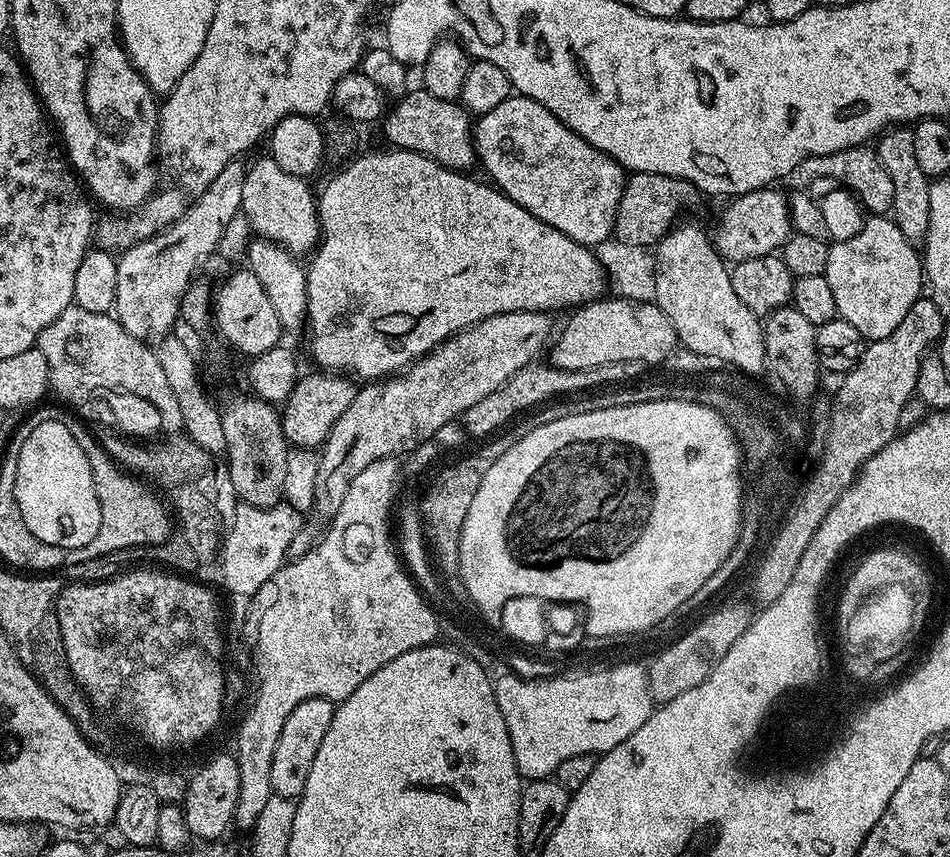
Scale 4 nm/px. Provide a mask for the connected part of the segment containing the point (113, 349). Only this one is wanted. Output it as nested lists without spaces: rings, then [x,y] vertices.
[[[75,306],[62,310],[42,330],[38,347],[50,370],[51,391],[62,399],[97,396],[105,400],[116,411],[117,418],[124,423],[123,431],[128,434],[142,431],[144,424],[152,432],[161,428],[164,434],[176,434],[183,429],[182,410],[162,371],[162,362],[158,362],[155,351],[145,341],[131,336],[115,315],[90,314],[90,310]]]

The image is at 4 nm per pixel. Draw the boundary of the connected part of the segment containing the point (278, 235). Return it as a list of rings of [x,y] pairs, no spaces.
[[[264,154],[264,157],[248,168],[246,178],[242,182],[242,216],[248,219],[248,224],[253,228],[257,237],[265,240],[272,240],[276,244],[281,244],[287,252],[291,252],[297,258],[304,258],[315,249],[320,243],[320,213],[318,211],[318,200],[308,189],[309,181],[302,176],[286,174],[278,162],[274,162],[271,155]]]

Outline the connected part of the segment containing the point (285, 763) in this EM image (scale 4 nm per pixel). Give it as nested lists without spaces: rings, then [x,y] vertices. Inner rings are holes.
[[[325,696],[298,702],[298,706],[290,710],[290,718],[286,718],[282,734],[278,734],[278,746],[274,746],[274,763],[270,766],[270,786],[275,795],[296,800],[302,790],[306,790],[306,778],[310,778],[314,754],[318,754],[318,746],[322,746],[322,738],[326,738],[326,730],[330,730],[335,713],[333,701],[327,700]]]

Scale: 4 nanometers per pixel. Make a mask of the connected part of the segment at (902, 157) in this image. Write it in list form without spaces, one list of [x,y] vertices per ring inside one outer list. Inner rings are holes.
[[[889,126],[880,133],[874,144],[874,151],[879,156],[890,182],[894,182],[894,202],[890,218],[906,234],[906,238],[917,246],[923,245],[930,226],[930,178],[918,166],[914,158],[914,134],[908,126]]]

